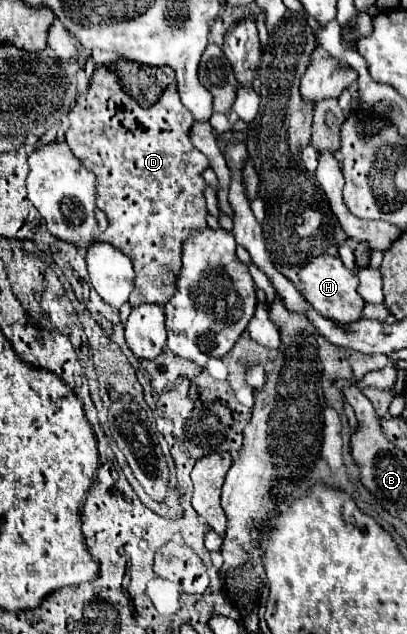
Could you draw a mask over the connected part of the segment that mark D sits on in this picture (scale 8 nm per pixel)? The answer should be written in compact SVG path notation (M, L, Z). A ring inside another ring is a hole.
M98 65L96 71L94 71L94 77L90 81L90 89L80 95L70 111L70 129L66 131L66 143L68 147L72 149L74 157L80 159L80 163L90 169L94 175L96 175L96 205L98 209L102 209L106 215L108 215L108 229L104 233L100 233L96 237L96 243L110 243L112 247L116 247L118 251L122 251L126 257L132 259L132 265L134 265L134 273L136 273L136 279L134 279L134 291L132 291L132 297L130 297L130 305L132 307L138 307L142 303L156 303L156 305L166 305L170 301L170 297L174 295L176 291L176 283L178 283L178 275L180 275L180 269L182 269L182 263L180 263L180 257L182 257L182 247L186 241L192 239L194 231L196 229L206 229L206 201L204 201L204 179L202 179L202 171L208 167L208 159L204 153L200 153L188 139L188 129L190 125L194 123L194 117L192 113L188 113L188 109L184 109L184 105L180 103L180 97L178 97L178 91L176 91L176 85L170 85L166 87L166 91L162 93L162 97L148 109L142 109L130 95L126 95L120 85L118 85L118 77L110 71L106 71L104 65Z

